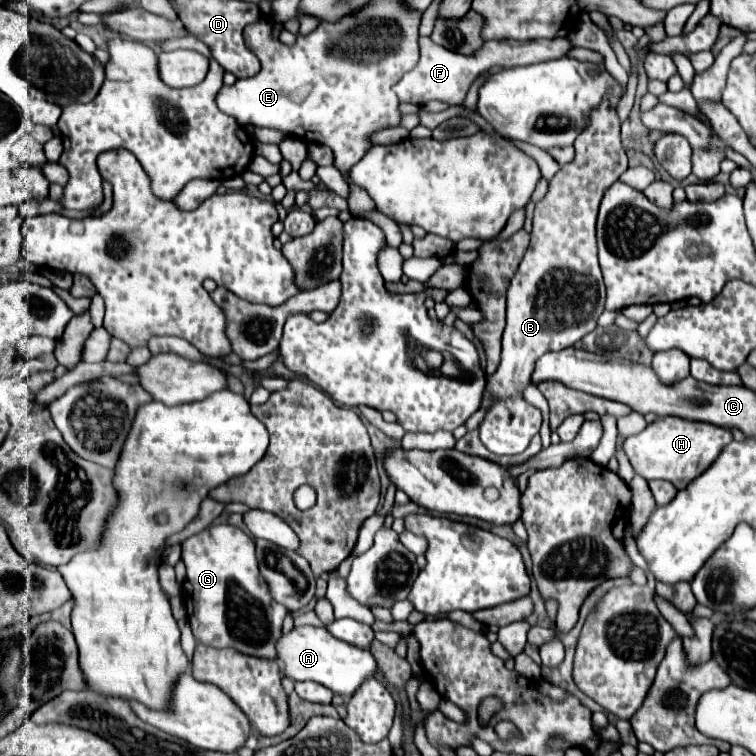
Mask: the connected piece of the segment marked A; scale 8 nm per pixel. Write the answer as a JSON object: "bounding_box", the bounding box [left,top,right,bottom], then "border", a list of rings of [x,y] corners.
{"bounding_box":[278,627,378,697],"border":[[[294,627],[288,635],[282,635],[278,659],[284,661],[284,675],[294,681],[316,681],[342,697],[352,697],[364,681],[376,679],[378,675],[378,661],[370,651],[332,637],[326,627]]]}

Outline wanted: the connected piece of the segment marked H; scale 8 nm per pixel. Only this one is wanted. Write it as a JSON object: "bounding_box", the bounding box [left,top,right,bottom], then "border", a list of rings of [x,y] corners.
{"bounding_box":[624,417,732,489],"border":[[[660,417],[642,433],[628,437],[624,441],[624,453],[628,455],[634,471],[646,481],[664,479],[676,489],[684,489],[716,461],[728,443],[732,443],[732,433],[726,427],[716,427],[712,423],[692,423],[680,417]]]}

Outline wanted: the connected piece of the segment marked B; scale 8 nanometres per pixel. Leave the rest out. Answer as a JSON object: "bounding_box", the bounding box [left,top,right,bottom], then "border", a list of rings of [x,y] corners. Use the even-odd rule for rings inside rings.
{"bounding_box":[478,101,628,455],"border":[[[602,101],[590,113],[590,123],[576,137],[574,149],[574,161],[562,165],[562,169],[550,181],[546,197],[534,209],[530,245],[506,291],[506,329],[502,337],[502,363],[494,375],[488,375],[486,383],[486,391],[494,397],[494,403],[486,409],[486,415],[478,427],[480,441],[488,451],[496,455],[522,453],[528,447],[530,439],[540,431],[542,411],[524,399],[524,389],[532,383],[536,359],[540,359],[540,355],[548,351],[562,351],[566,347],[572,347],[576,341],[580,341],[596,327],[596,321],[604,311],[606,291],[596,251],[596,215],[604,191],[614,181],[618,181],[620,175],[628,169],[628,159],[620,143],[620,119],[616,107],[610,107],[608,101]]]}

